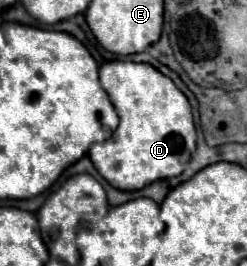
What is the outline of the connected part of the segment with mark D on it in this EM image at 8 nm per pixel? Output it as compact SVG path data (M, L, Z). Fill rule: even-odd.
M116 58L100 67L100 83L120 117L120 125L112 139L96 143L88 151L98 173L120 191L138 191L158 179L180 175L196 149L196 127L190 103L172 79L148 63Z

